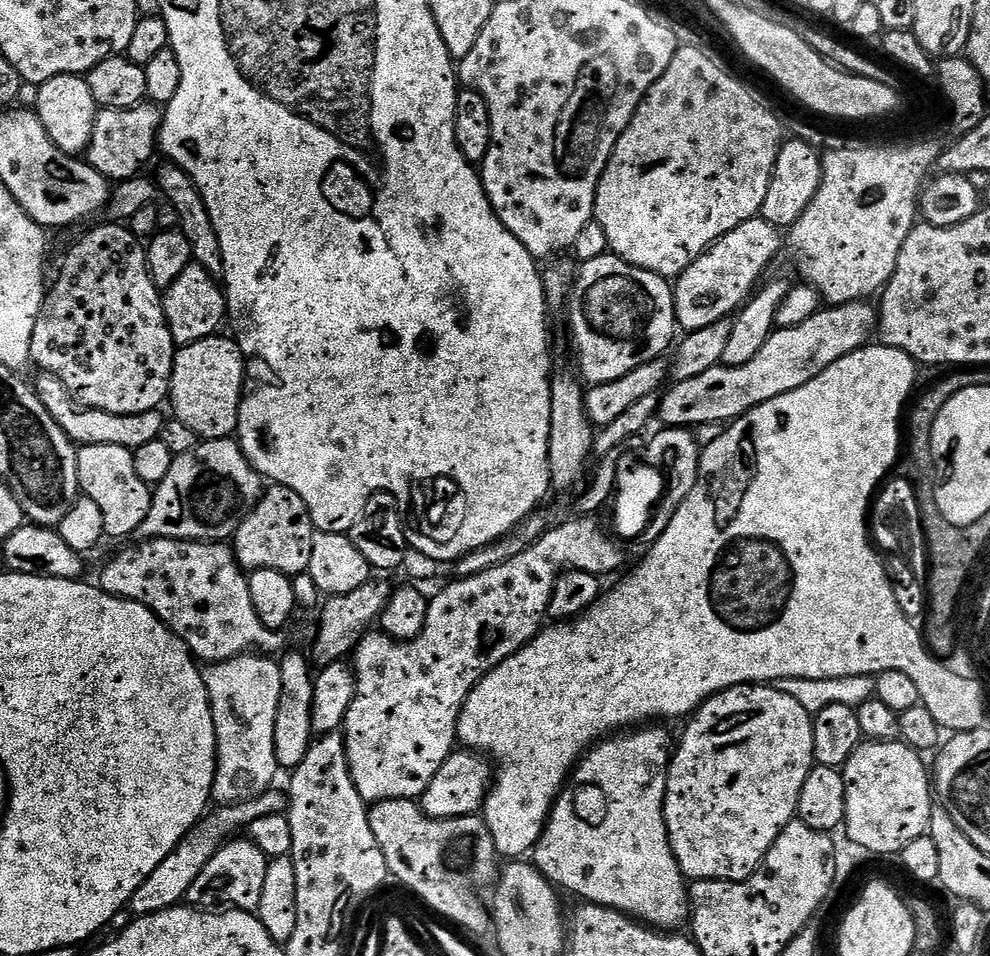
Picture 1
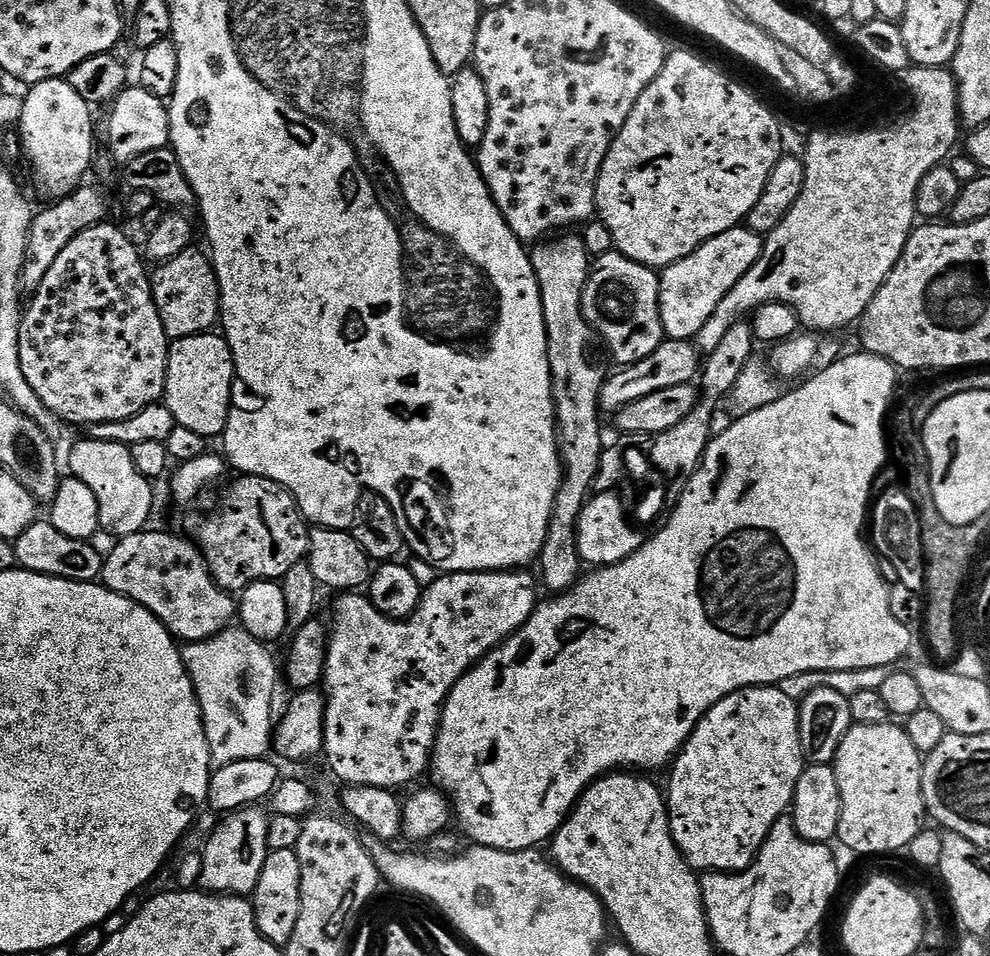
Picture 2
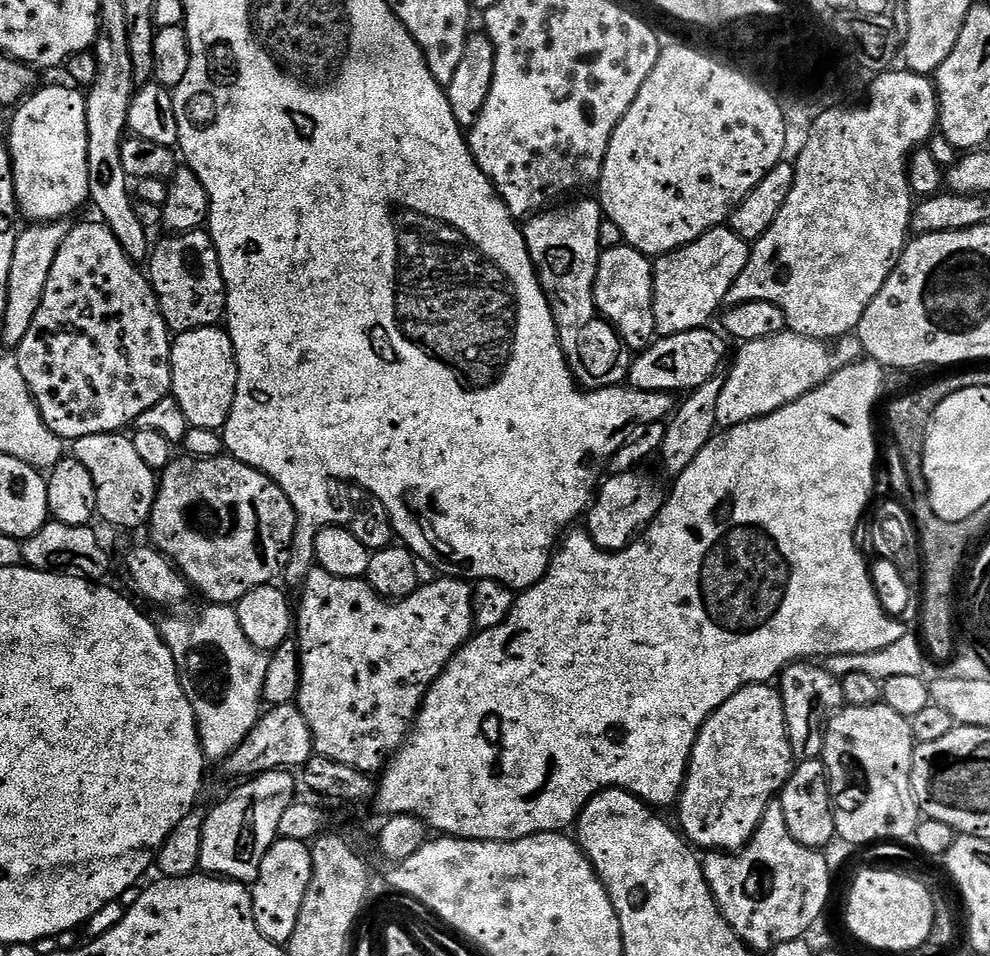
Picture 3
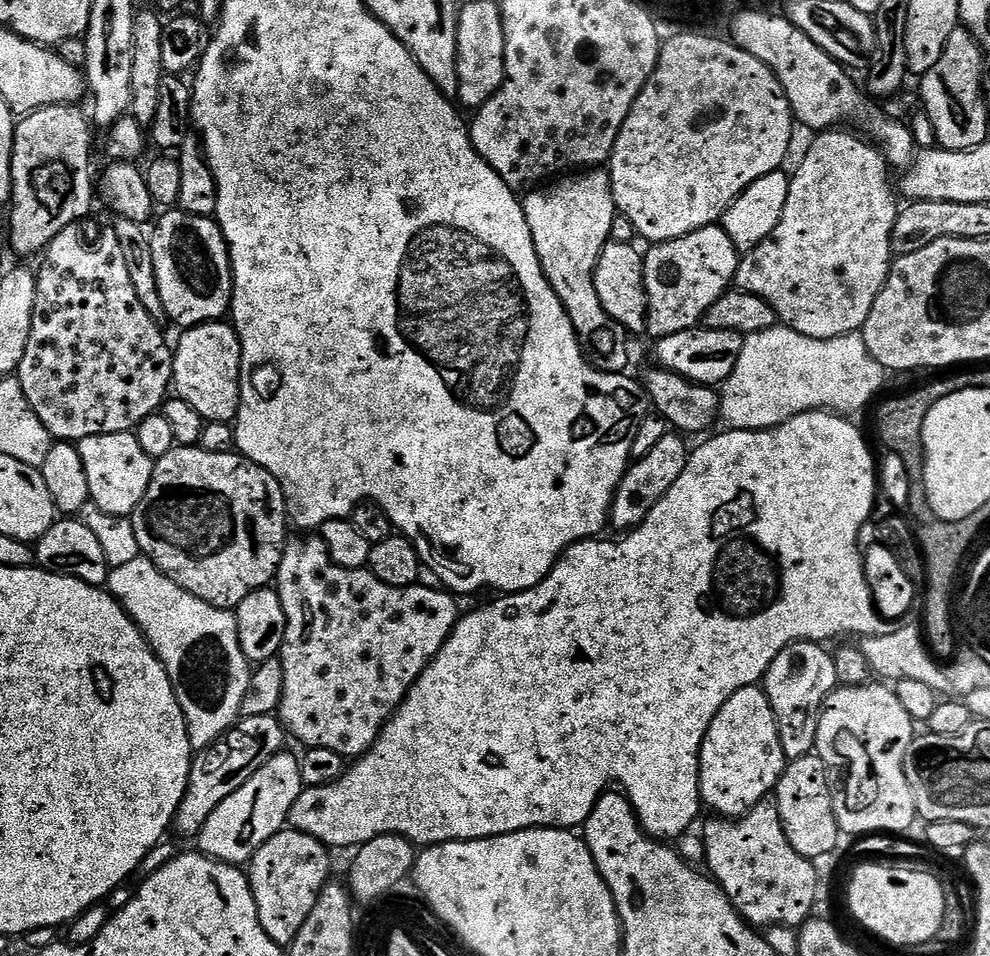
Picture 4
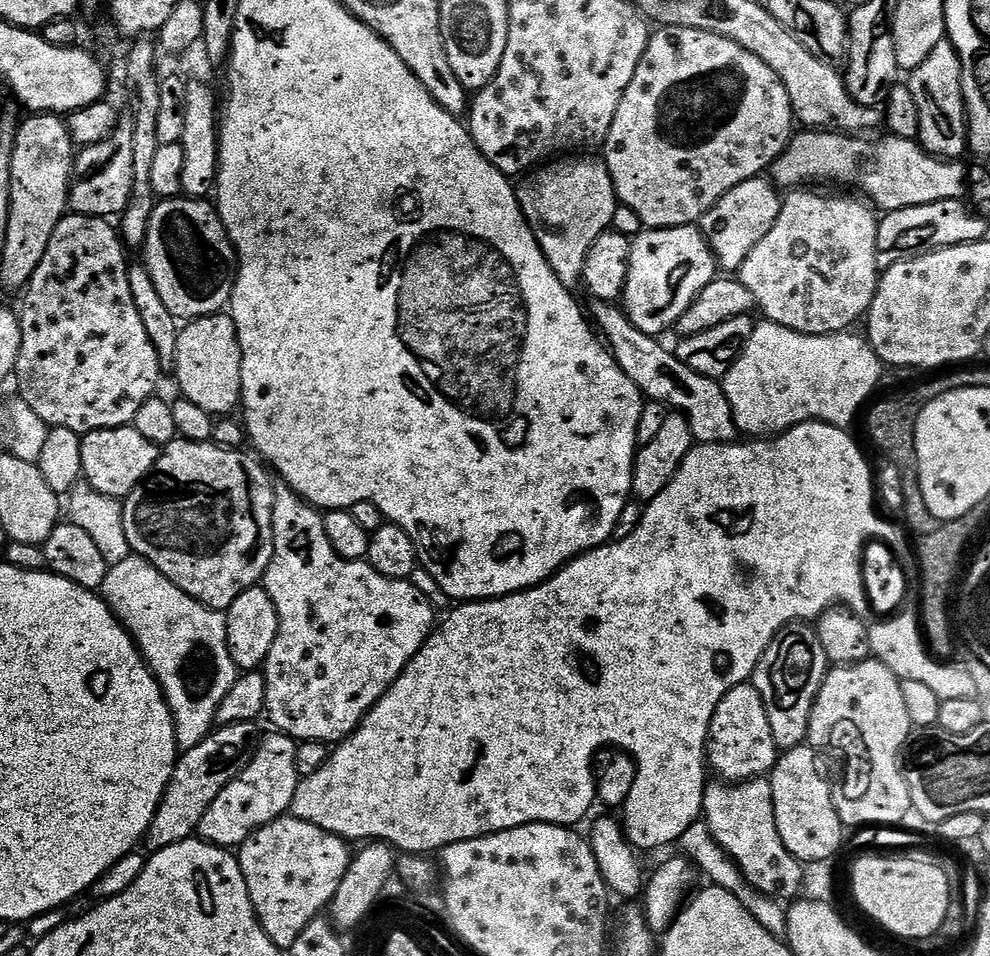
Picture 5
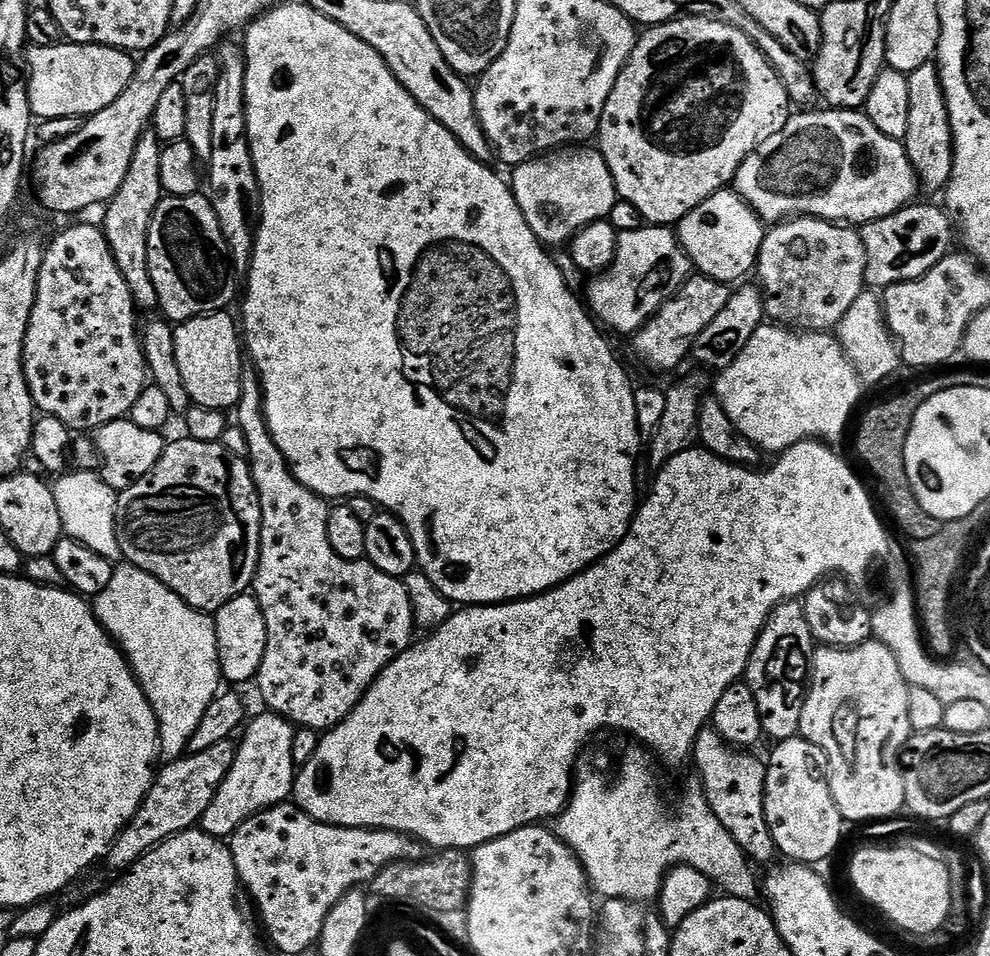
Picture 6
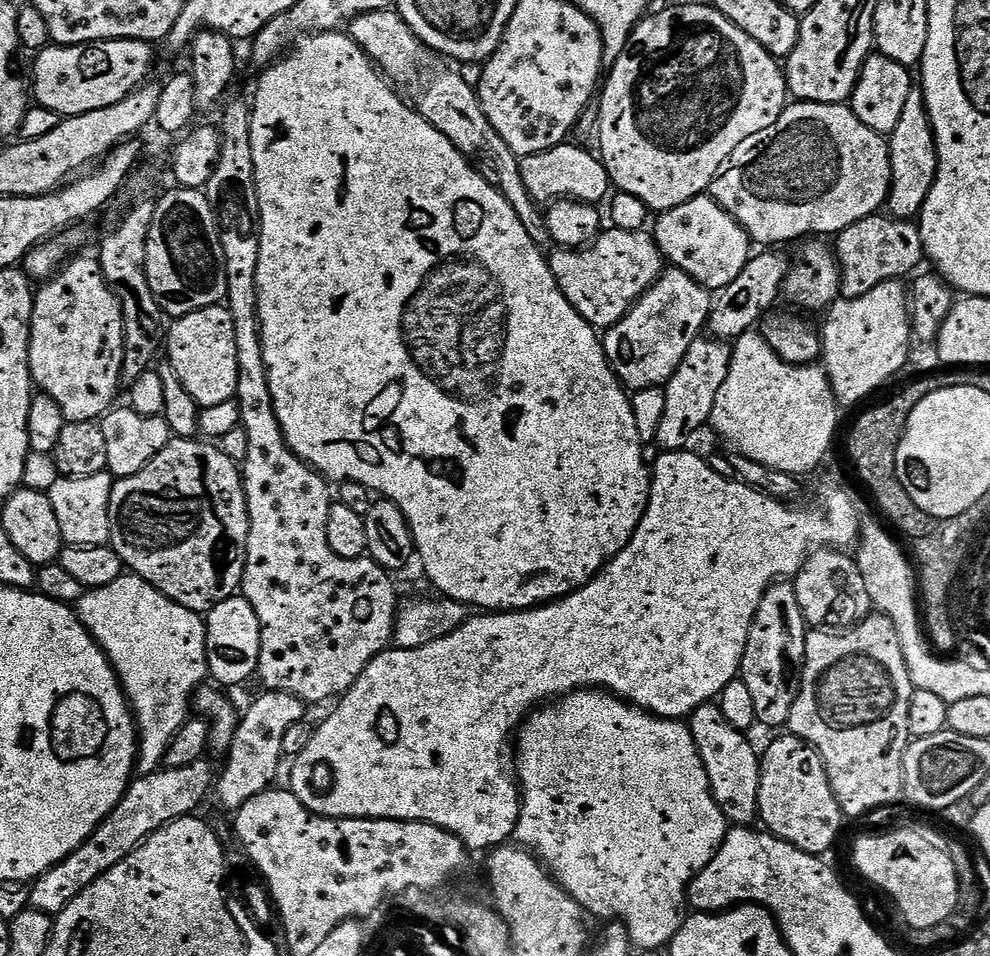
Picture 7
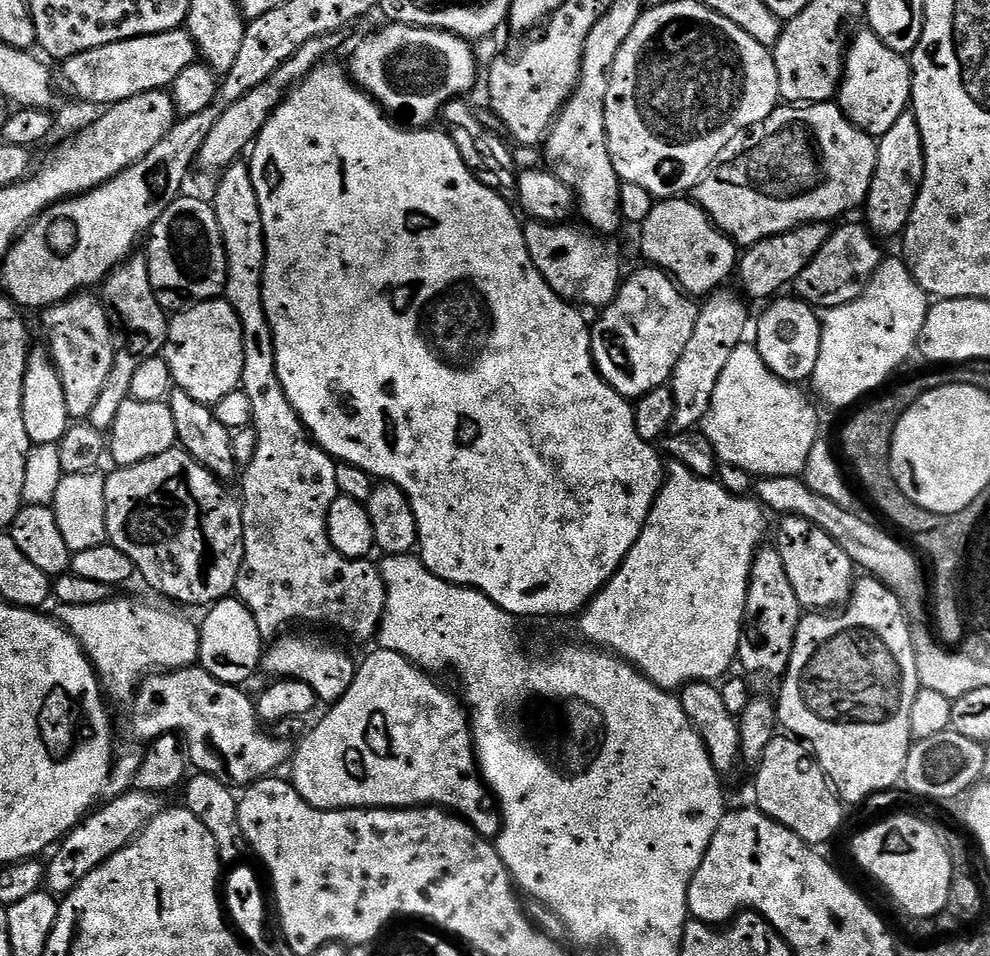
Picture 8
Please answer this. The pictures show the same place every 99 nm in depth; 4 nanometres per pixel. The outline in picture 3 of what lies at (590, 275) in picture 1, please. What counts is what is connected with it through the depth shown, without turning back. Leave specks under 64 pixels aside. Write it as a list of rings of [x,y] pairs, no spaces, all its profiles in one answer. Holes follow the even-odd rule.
[[[621,246],[601,251],[596,275],[596,309],[600,315],[616,327],[624,345],[639,354],[657,339],[652,301],[653,261],[638,250]]]

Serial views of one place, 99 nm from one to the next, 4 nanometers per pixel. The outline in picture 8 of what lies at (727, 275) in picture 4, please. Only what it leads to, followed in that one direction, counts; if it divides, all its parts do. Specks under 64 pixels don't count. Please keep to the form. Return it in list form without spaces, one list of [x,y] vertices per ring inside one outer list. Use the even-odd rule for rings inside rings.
[[[529,219],[524,224],[526,250],[530,250],[530,258],[534,258],[538,274],[542,274],[542,278],[546,278],[548,285],[564,300],[603,310],[615,298],[622,283],[620,252],[614,245],[607,244],[603,235],[579,232],[568,226],[564,222],[544,224],[541,220]]]

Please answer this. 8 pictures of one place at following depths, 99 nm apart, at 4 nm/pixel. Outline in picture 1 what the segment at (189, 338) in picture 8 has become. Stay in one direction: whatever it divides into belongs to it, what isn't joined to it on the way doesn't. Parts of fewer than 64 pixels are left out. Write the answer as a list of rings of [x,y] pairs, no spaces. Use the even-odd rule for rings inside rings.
[[[231,335],[207,336],[177,351],[172,367],[170,405],[175,419],[186,422],[194,434],[205,440],[226,440],[238,426],[240,402],[246,391],[246,361]]]

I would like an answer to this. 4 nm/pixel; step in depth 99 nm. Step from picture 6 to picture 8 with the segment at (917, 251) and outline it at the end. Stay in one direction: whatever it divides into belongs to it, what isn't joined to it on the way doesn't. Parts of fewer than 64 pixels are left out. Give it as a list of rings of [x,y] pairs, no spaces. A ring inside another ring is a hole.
[[[863,223],[843,224],[839,225],[841,228],[837,232],[835,229],[829,235],[822,250],[818,250],[806,270],[802,270],[802,274],[794,281],[795,295],[816,310],[827,310],[854,302],[866,290],[871,276],[882,261],[881,241]]]

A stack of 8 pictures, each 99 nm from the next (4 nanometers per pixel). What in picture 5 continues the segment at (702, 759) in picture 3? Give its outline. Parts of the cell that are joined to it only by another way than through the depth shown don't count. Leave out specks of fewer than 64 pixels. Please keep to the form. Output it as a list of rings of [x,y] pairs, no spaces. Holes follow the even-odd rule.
[[[752,683],[739,684],[718,702],[714,718],[708,731],[706,764],[717,772],[721,781],[733,784],[744,784],[747,780],[759,780],[771,773],[778,759],[778,749],[774,734],[770,730],[770,718],[766,718],[766,706],[762,694]]]

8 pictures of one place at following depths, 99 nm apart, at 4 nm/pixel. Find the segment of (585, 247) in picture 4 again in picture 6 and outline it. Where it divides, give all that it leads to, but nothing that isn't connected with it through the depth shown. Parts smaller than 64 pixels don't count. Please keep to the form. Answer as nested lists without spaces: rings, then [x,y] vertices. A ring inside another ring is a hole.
[[[565,146],[537,155],[535,160],[527,160],[511,169],[510,187],[522,210],[522,218],[526,218],[530,230],[534,230],[540,243],[545,246],[567,245],[583,228],[599,220],[606,220],[610,210],[614,210],[618,197],[610,166],[606,166],[606,158],[600,151],[588,147],[592,146]]]

